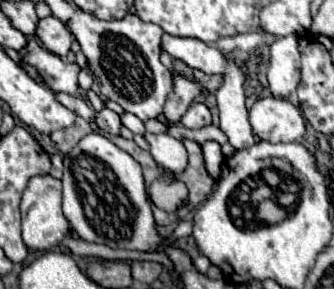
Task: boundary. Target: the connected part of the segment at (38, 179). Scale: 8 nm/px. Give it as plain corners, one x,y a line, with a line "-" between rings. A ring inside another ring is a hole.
37,174
29,180
23,202
21,202
21,218
23,218
23,240
33,250
51,250
55,248
65,234
69,234
71,226
61,212
61,180
45,174

